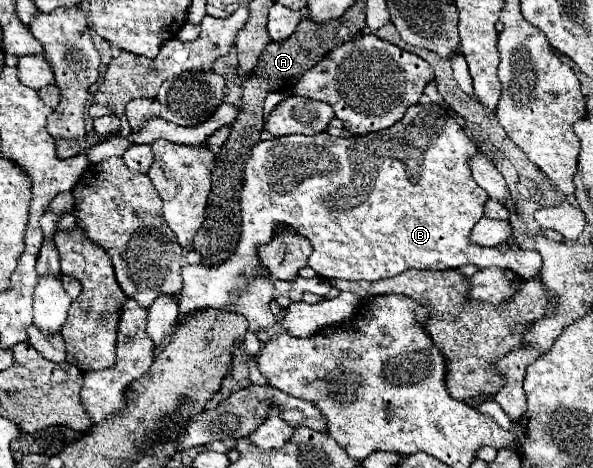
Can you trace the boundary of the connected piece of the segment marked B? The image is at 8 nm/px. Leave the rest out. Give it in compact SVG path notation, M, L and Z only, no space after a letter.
M416 104L416 106L410 106L408 110L406 110L406 114L404 114L404 118L400 120L400 122L396 122L392 128L388 128L388 130L382 130L382 132L372 132L372 134L364 134L364 136L348 136L348 138L336 138L336 136L330 136L328 132L320 132L320 134L314 134L313 136L305 136L305 135L285 135L280 137L273 137L270 140L262 140L260 144L256 144L254 148L252 148L252 154L250 154L250 158L246 160L246 168L244 168L244 188L242 188L242 194L240 194L240 208L242 208L242 234L240 234L240 240L238 240L238 248L236 248L236 254L230 258L230 260L226 260L226 262L222 262L218 268L206 268L204 264L184 264L184 268L182 268L182 278L184 278L184 288L182 288L182 292L180 292L180 316L178 316L178 320L182 318L182 316L186 316L186 314L190 314L190 312L194 312L194 310L198 310L198 308L220 308L220 310L224 310L224 308L228 308L228 310L232 310L232 312L238 312L238 314L242 314L242 316L246 316L246 320L248 320L248 330L246 330L246 338L244 338L244 342L246 342L246 354L250 356L250 358L256 358L258 356L258 352L260 352L260 348L262 348L262 342L258 340L258 330L268 330L272 324L276 324L276 318L274 318L274 314L270 314L270 302L274 300L274 285L271 281L271 275L269 271L261 264L260 260L258 260L258 246L260 244L266 244L270 238L272 238L272 234L274 234L274 222L282 222L282 224L286 224L286 226L290 226L294 232L298 232L298 234L302 234L302 236L306 236L310 242L312 242L312 246L314 246L314 252L312 252L312 256L310 256L310 266L322 276L322 278L342 278L342 280L380 280L380 278L388 278L388 276L396 276L396 274L400 274L400 272L404 272L404 270L410 270L410 268L418 268L418 270L448 270L448 268L460 268L460 266L464 266L464 264L474 264L474 266L478 266L478 268L488 268L488 266L500 266L500 268L512 268L516 274L520 274L524 280L532 280L532 278L536 278L536 276L540 276L540 270L542 270L542 260L540 260L540 254L536 252L536 250L518 250L518 252L514 252L514 250L502 250L502 246L494 246L494 248L478 248L478 246L472 246L470 244L470 240L468 240L468 234L470 234L470 230L474 228L474 224L482 218L482 210L484 210L484 204L486 204L486 200L488 200L488 196L486 196L486 192L484 192L484 188L480 188L478 184L476 184L476 180L472 178L472 170L470 170L470 158L474 156L474 154L478 154L480 152L480 146L478 146L478 142L474 142L466 132L464 132L464 128L458 124L458 120L452 116L452 112L448 110L448 108L442 108L442 106L436 106L436 104Z

